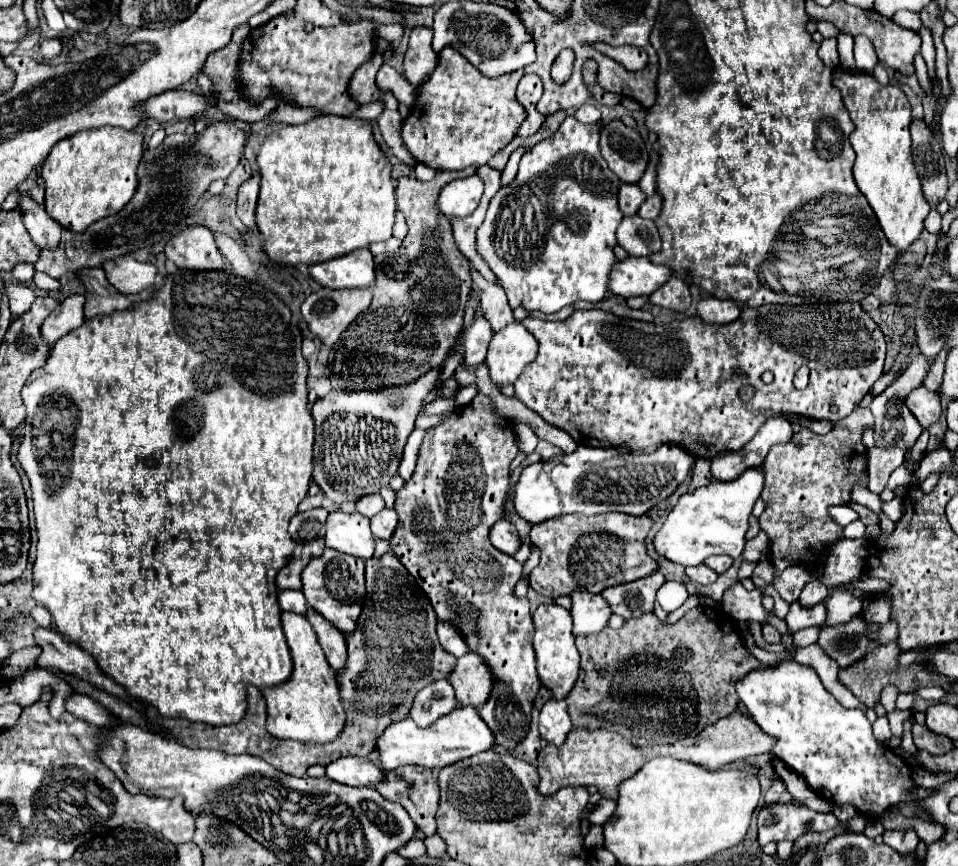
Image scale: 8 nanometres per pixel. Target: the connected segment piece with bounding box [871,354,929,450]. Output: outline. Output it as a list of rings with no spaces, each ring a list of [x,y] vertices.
[[[917,354],[913,358],[913,362],[909,364],[909,368],[899,376],[899,380],[895,380],[889,388],[885,388],[879,396],[873,398],[871,412],[875,416],[875,444],[877,446],[881,446],[881,448],[895,448],[897,446],[897,448],[907,450],[907,448],[911,448],[917,442],[917,438],[921,436],[923,428],[921,428],[921,424],[917,424],[917,418],[905,406],[905,396],[913,388],[917,388],[917,384],[919,386],[923,384],[923,378],[927,376],[927,372],[929,372],[927,358],[921,356],[921,354]]]

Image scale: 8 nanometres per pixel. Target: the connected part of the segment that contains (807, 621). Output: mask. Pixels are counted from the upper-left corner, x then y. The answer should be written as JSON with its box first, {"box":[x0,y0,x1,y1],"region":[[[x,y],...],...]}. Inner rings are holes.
{"box":[785,602,827,632],"region":[[[793,602],[785,622],[791,632],[797,632],[797,630],[803,630],[809,626],[821,626],[825,622],[825,618],[827,618],[825,602],[819,602],[813,608],[805,608],[799,602]]]}

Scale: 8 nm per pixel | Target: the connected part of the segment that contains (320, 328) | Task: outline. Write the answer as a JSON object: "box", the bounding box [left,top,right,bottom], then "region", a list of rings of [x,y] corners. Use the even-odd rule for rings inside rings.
{"box":[301,288,371,346],"region":[[[321,288],[313,294],[309,294],[301,306],[303,318],[309,324],[309,330],[319,338],[325,346],[333,346],[343,330],[371,304],[371,288],[345,288],[345,290],[331,290],[331,288]]]}

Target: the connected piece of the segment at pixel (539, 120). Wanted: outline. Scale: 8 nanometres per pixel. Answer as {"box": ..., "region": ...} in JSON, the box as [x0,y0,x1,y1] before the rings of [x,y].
{"box":[517,108,545,136],"region":[[[531,108],[531,110],[527,110],[527,118],[521,124],[521,128],[519,128],[517,134],[519,136],[531,136],[531,134],[535,134],[543,126],[543,122],[545,122],[545,116],[541,116],[535,108]]]}

